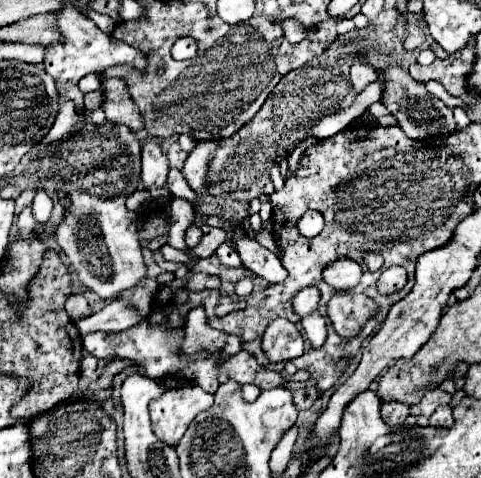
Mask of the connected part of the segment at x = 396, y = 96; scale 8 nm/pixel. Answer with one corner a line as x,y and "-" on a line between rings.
390,65
388,69
378,71
380,79
384,81
384,91
382,91
382,103
386,109
398,119
398,125
410,139
428,139
428,137
448,137
450,133
456,131
456,121
452,111
434,95
430,95
424,87
424,83
414,81
408,71
400,65

